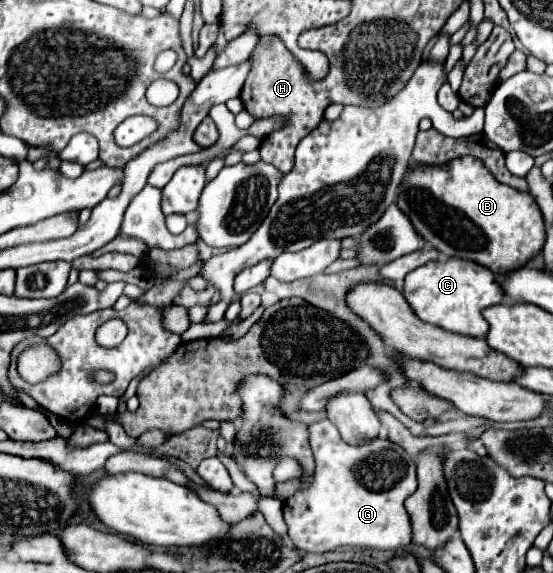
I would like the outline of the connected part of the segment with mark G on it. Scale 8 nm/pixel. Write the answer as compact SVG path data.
M329 420L309 426L309 442L315 456L315 480L309 486L301 484L301 490L283 504L293 544L305 552L329 552L339 546L361 546L391 552L407 548L413 540L413 528L403 502L417 488L413 458L401 446L381 438L363 442L361 446L349 446Z

